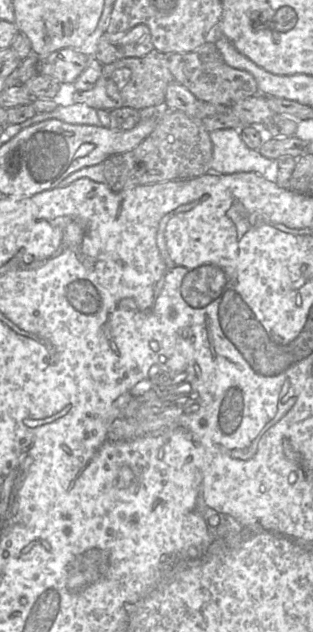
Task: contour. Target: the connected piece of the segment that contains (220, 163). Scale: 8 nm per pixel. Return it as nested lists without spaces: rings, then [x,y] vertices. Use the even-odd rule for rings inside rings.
[[[228,128],[209,133],[213,144],[211,171],[221,174],[254,172],[263,175],[273,160],[250,149],[240,137],[240,130]]]

